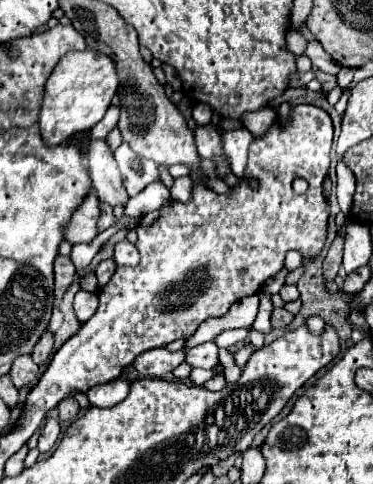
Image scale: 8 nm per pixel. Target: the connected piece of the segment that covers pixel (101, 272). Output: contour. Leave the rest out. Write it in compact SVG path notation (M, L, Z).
M109 258L109 260L99 262L99 266L95 268L95 276L97 276L97 280L99 280L99 288L103 288L103 286L111 280L111 276L113 276L115 268L117 268L117 266L111 262L111 258Z

